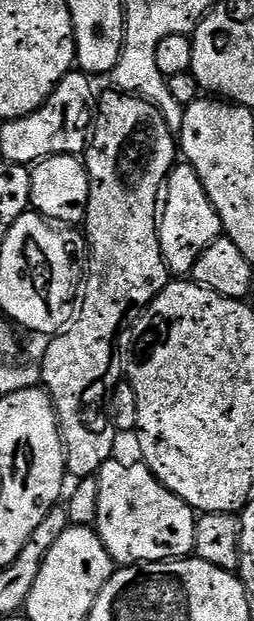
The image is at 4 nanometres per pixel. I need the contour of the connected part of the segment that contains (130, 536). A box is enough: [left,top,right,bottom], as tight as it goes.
[94,457,197,565]

